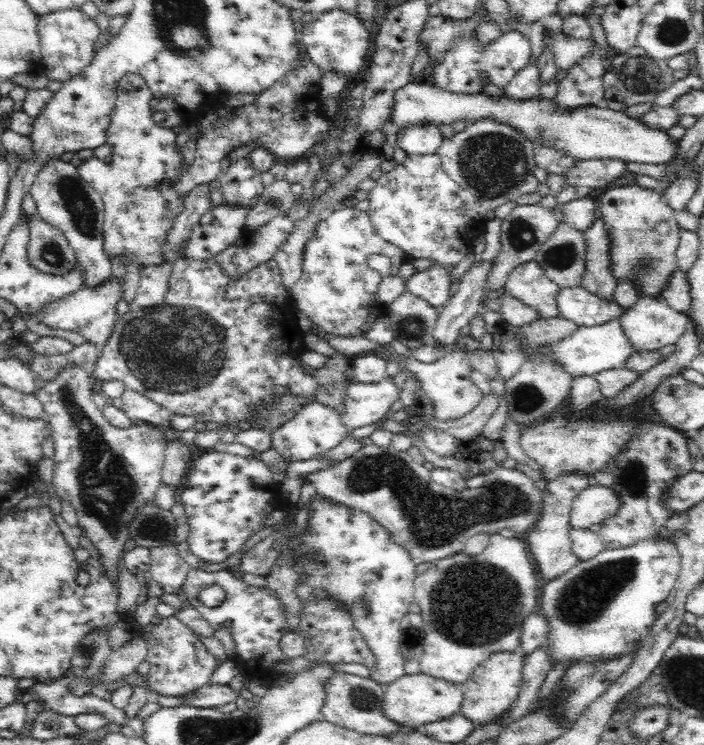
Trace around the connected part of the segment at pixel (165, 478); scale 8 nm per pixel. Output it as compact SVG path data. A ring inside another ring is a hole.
M178 440L168 442L161 482L169 484L172 488L183 482L190 462L188 456L192 456L192 452L188 451L188 446L184 442Z

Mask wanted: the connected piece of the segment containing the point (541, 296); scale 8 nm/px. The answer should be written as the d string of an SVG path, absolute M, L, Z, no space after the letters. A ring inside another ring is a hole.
M529 261L514 268L506 278L508 294L533 306L541 319L560 317L556 304L556 294L560 288L536 261Z

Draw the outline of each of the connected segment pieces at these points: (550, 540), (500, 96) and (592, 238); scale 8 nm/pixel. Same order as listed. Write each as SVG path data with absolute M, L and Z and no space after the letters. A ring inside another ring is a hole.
M566 471L557 477L550 479L545 484L545 493L541 506L541 513L534 522L534 528L522 537L527 543L527 550L534 562L536 574L541 583L552 580L556 576L564 574L572 568L579 560L573 553L569 538L569 514L574 498L588 486L594 484L593 475L582 473L582 471Z
M414 81L407 82L404 84L402 88L399 88L393 96L393 103L391 106L390 116L389 116L389 122L390 126L394 128L394 130L397 130L397 132L400 132L400 130L404 130L404 128L414 128L414 126L424 126L424 124L429 124L430 126L452 126L454 122L465 122L468 124L474 124L474 122L478 120L493 120L494 122L497 122L498 124L505 124L506 126L509 126L512 130L515 130L516 132L519 132L525 140L528 142L531 142L534 144L543 144L544 146L547 146L548 148L551 148L552 150L555 150L556 152L561 152L562 154L568 155L574 162L578 161L587 161L587 160L619 160L620 162L628 163L628 162L642 162L642 164L660 164L661 162L666 162L667 160L671 160L672 157L677 156L677 154L674 155L673 153L673 142L677 142L678 140L674 140L670 138L664 130L660 129L652 129L648 128L646 124L642 124L637 118L632 118L628 115L626 115L622 111L617 111L616 109L611 109L606 103L603 104L596 104L596 105L584 105L584 106L577 106L577 107L560 107L556 101L550 98L533 96L530 98L521 98L516 99L510 95L506 95L506 93L498 93L496 96L488 95L484 93L484 91L476 91L473 93L456 93L456 92L450 92L448 90L442 90L436 85L429 85L426 83L416 83Z
M597 218L588 230L584 230L588 249L582 288L604 302L612 302L618 281L610 273L609 240L603 226L603 220Z

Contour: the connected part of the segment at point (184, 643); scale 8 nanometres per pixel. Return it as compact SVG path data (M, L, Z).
M175 616L164 619L160 624L153 626L150 631L147 662L150 664L150 669L143 680L144 690L151 697L150 692L158 694L158 696L186 696L200 690L206 685L210 675L215 669L215 656L206 651L204 645L197 639L197 635L189 628L186 628Z

